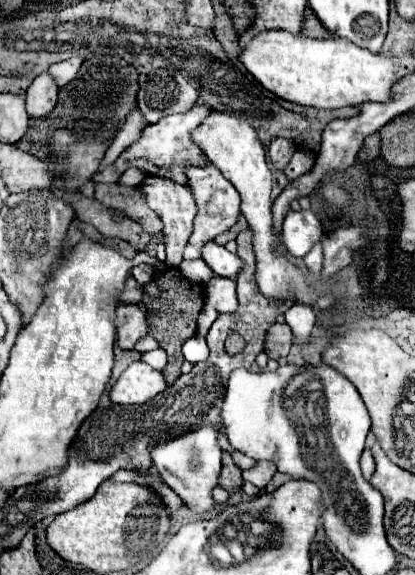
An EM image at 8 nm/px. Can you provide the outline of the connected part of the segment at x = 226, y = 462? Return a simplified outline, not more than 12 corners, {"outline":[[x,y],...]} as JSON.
{"outline":[[222,455],[218,483],[234,493],[242,487],[242,471],[230,455]]}

